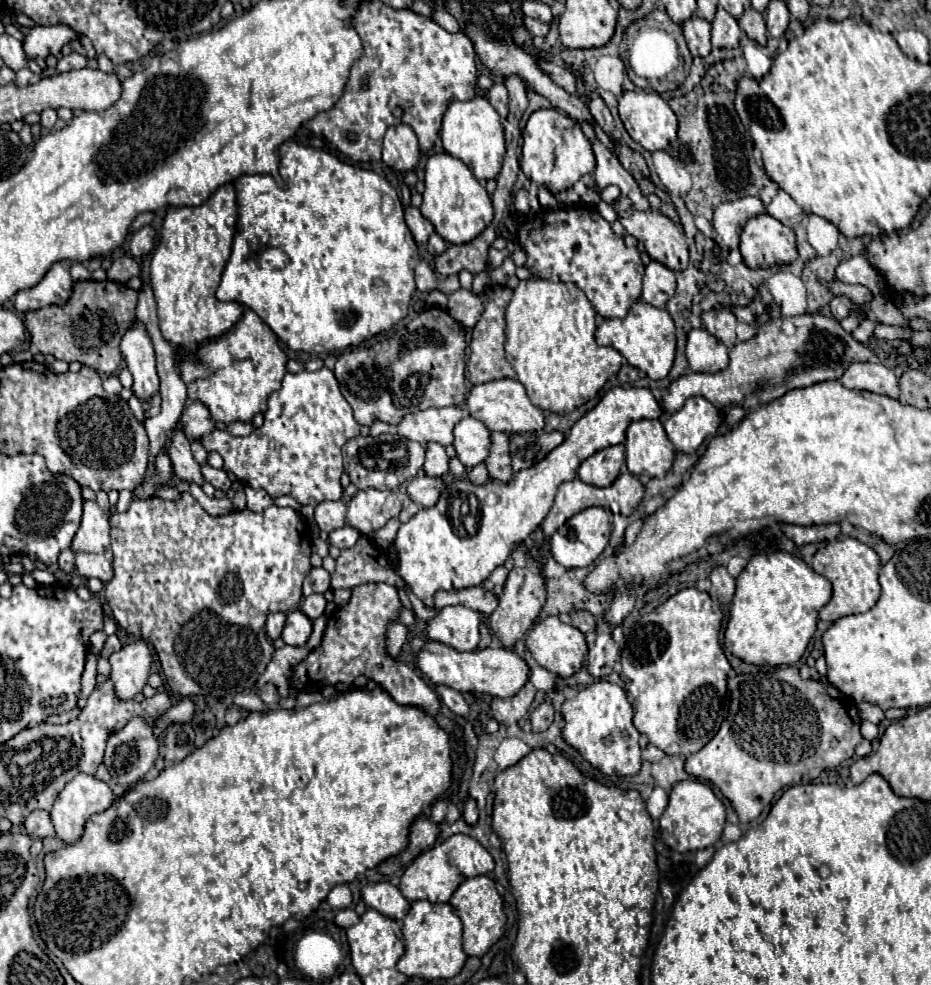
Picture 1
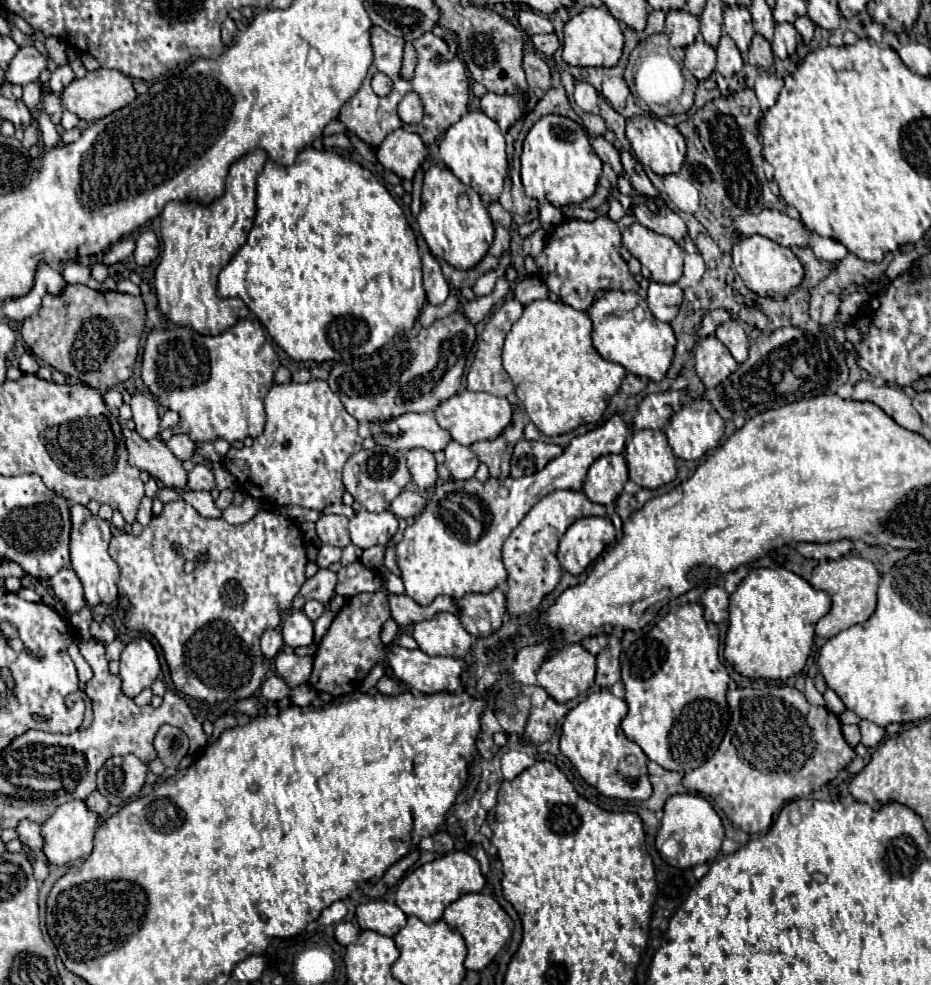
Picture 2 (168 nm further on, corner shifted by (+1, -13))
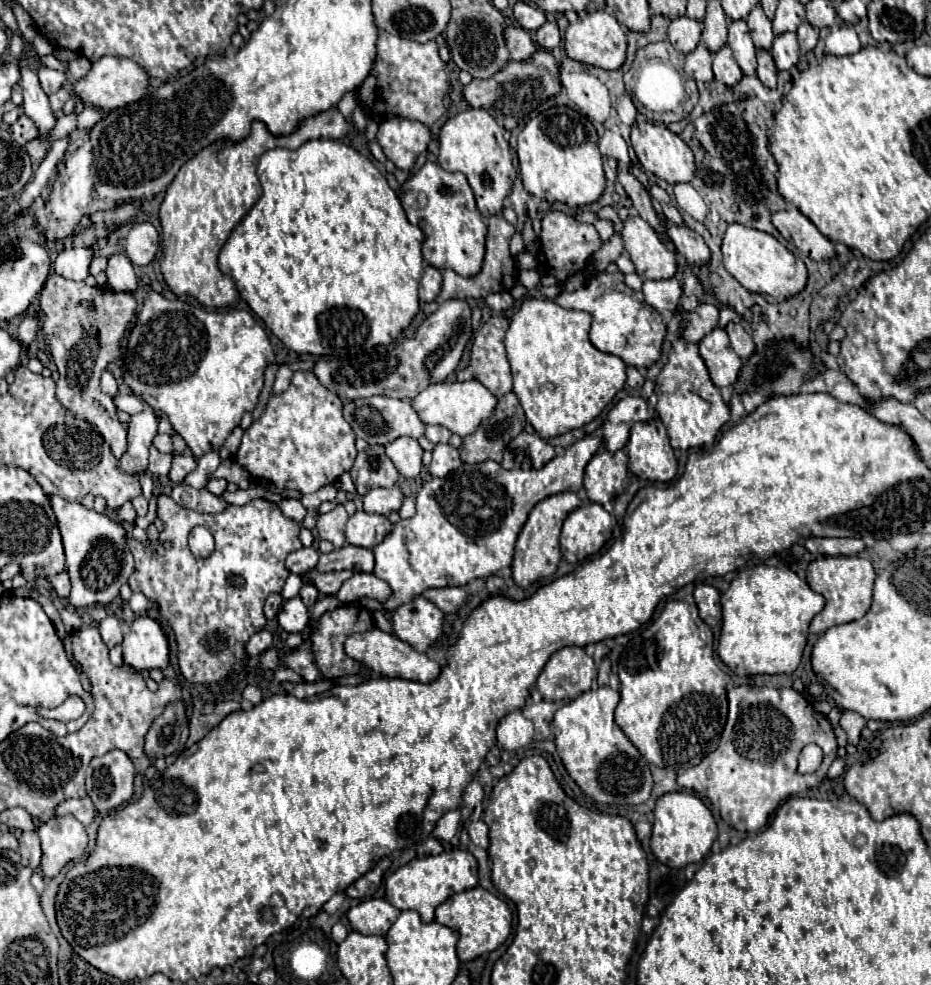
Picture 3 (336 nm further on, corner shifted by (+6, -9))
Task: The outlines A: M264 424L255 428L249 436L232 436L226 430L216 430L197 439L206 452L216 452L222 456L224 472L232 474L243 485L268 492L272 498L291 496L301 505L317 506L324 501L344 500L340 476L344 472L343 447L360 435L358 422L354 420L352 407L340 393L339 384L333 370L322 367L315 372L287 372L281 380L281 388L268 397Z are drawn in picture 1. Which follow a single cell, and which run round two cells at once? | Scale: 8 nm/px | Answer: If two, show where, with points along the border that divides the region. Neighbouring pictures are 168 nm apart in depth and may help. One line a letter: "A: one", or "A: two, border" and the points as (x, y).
A: one

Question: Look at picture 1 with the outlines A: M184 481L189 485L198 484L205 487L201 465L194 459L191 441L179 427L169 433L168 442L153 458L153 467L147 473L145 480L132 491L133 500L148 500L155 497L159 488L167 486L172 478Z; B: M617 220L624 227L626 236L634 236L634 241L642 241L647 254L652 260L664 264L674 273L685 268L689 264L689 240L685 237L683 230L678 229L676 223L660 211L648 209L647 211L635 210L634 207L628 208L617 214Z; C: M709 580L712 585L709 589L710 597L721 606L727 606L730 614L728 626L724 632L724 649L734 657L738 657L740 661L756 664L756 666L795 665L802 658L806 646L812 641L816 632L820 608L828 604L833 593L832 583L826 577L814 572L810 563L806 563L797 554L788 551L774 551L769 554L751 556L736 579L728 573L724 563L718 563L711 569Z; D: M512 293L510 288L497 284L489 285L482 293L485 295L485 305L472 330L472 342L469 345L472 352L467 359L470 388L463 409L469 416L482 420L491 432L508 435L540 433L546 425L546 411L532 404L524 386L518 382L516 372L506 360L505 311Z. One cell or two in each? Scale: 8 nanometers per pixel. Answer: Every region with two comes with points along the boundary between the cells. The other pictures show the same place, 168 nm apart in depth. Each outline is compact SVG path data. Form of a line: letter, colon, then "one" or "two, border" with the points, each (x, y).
A: two, border (169, 441), (167, 454), (175, 474)
B: one
C: two, border (735, 579), (733, 598), (727, 606)
D: two, border (516, 379), (491, 379), (470, 386)

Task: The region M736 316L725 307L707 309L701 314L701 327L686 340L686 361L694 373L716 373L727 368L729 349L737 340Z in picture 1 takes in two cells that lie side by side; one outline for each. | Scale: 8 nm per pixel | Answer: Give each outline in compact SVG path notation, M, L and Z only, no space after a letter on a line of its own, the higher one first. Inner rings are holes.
M725 307L707 309L701 314L701 327L724 343L728 349L732 349L737 340L736 319L732 310Z
M704 327L692 330L686 340L686 361L694 373L716 373L727 368L729 349Z

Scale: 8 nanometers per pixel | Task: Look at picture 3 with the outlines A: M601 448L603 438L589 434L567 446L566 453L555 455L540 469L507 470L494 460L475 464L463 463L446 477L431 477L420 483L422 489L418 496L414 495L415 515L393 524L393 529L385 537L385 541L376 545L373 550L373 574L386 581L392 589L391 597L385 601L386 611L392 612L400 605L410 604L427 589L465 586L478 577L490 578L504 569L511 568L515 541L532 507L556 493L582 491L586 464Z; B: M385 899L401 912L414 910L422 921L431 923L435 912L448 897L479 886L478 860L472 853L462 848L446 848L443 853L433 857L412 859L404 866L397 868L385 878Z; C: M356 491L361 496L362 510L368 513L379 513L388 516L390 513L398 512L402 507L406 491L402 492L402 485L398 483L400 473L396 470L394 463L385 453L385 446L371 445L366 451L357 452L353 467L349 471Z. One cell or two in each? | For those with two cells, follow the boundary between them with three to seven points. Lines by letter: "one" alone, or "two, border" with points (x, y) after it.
A: one
B: one
C: two, border (397, 483), (388, 487), (371, 488), (362, 498)

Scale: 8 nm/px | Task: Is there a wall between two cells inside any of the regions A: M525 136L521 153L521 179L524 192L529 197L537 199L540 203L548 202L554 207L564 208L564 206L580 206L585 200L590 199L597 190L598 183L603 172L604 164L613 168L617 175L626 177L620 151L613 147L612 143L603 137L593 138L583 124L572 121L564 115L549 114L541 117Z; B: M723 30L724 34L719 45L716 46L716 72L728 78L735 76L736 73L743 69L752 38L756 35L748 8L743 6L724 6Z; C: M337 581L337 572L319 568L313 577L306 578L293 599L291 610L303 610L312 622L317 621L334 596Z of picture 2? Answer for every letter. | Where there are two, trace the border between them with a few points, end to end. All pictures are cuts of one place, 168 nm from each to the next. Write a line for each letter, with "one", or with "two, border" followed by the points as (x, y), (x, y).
A: two, border (593, 138), (590, 141), (590, 145), (603, 164)
B: two, border (724, 34), (736, 44), (738, 50), (745, 57)
C: two, border (326, 607), (319, 600), (310, 599), (302, 606), (303, 609)

